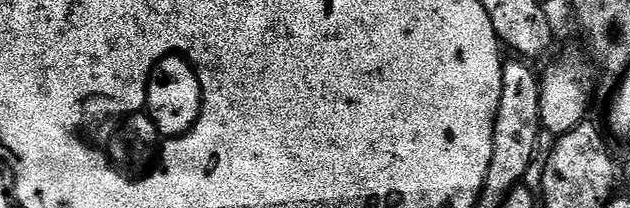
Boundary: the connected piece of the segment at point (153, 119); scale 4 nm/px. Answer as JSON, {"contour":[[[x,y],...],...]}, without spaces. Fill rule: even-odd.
{"contour":[[[170,52],[170,54],[158,54],[156,64],[148,70],[148,80],[145,80],[138,101],[134,104],[138,112],[144,114],[144,120],[152,126],[156,126],[156,132],[164,137],[181,137],[190,131],[192,118],[196,116],[198,104],[202,102],[202,92],[198,88],[203,86],[202,74],[200,74],[198,62],[190,64],[184,60],[182,52]]]}

